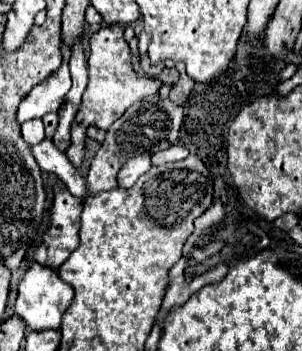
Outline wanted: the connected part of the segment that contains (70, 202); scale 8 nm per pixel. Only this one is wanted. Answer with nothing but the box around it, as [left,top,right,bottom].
[34,187,82,269]

